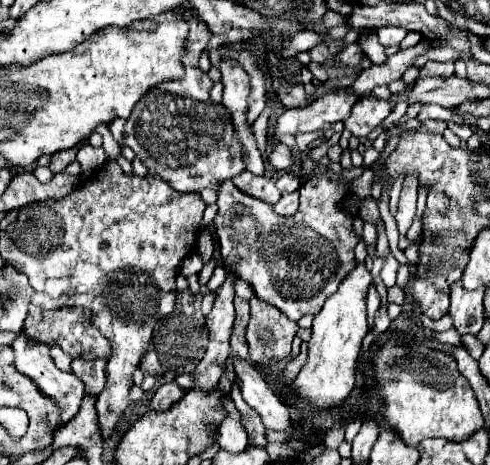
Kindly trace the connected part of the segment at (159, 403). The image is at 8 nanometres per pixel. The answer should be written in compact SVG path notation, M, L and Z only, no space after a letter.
M176 381L164 383L162 387L156 389L156 393L152 397L152 409L164 411L164 407L170 407L172 403L178 403L182 395L184 395L184 389Z

